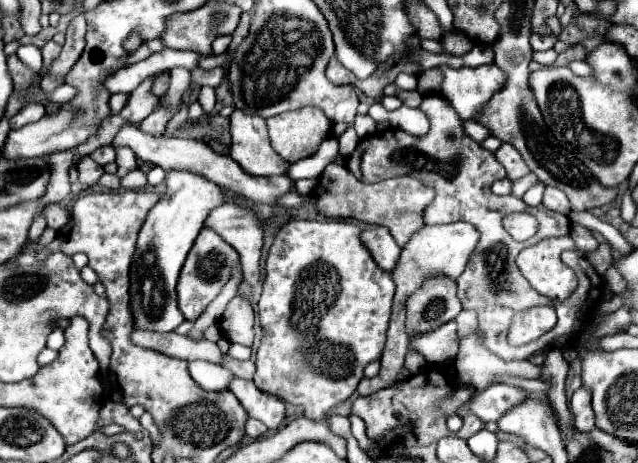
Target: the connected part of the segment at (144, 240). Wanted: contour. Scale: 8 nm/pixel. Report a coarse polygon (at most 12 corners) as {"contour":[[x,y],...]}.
{"contour":[[168,170],[130,266],[134,326],[172,332],[180,268],[218,184]]}

